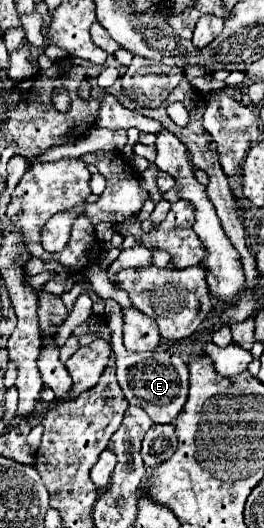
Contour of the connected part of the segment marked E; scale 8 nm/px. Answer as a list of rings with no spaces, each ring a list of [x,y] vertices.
[[[106,300],[108,324],[112,328],[112,344],[114,344],[114,358],[116,358],[116,378],[124,390],[124,396],[130,404],[140,406],[154,424],[172,424],[174,418],[186,404],[188,398],[188,366],[182,362],[180,356],[170,352],[128,352],[123,344],[122,308],[114,300]]]

